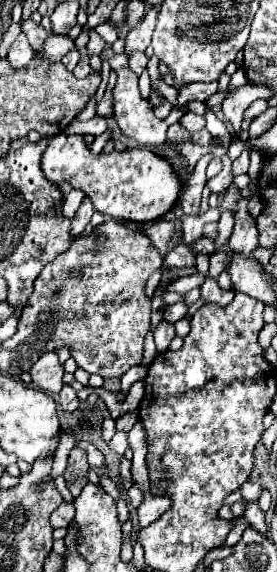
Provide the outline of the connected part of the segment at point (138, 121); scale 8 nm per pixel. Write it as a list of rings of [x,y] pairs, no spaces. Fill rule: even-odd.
[[[110,45],[104,49],[102,55],[110,61],[112,69],[114,69],[116,75],[118,75],[118,81],[116,81],[116,87],[114,87],[114,117],[116,117],[116,121],[118,121],[118,127],[122,129],[122,133],[124,133],[130,141],[134,141],[134,143],[138,143],[138,145],[152,145],[152,147],[162,149],[162,147],[164,147],[164,141],[166,141],[166,129],[168,129],[172,123],[176,123],[180,119],[185,112],[185,107],[181,110],[173,109],[171,114],[169,114],[169,119],[157,118],[156,115],[152,113],[152,105],[150,105],[146,99],[142,99],[142,95],[140,95],[140,91],[138,91],[138,77],[130,71],[130,67],[128,67],[128,57],[126,57],[126,55],[116,55],[116,53],[112,53]]]

